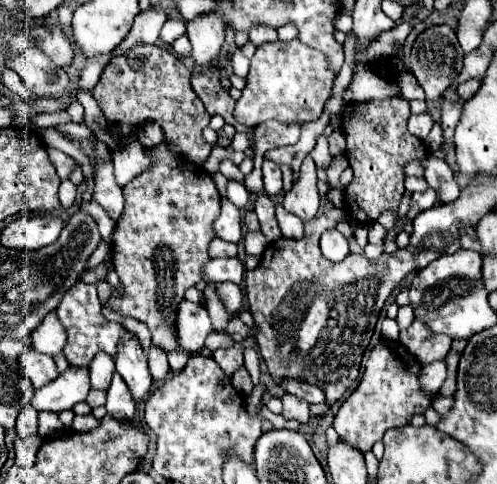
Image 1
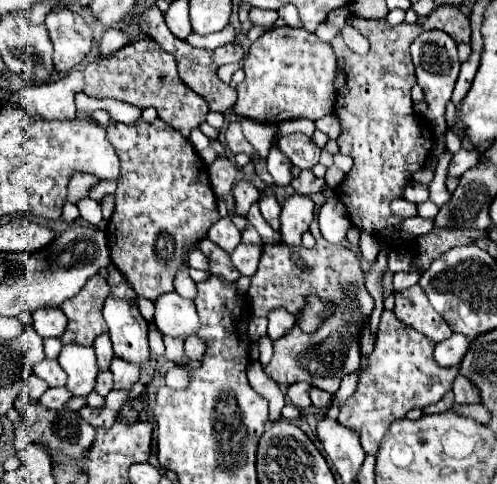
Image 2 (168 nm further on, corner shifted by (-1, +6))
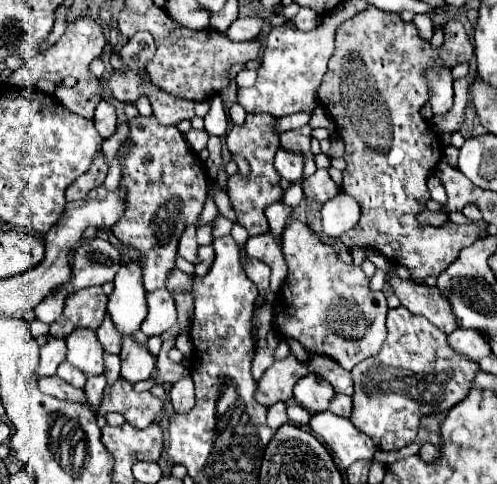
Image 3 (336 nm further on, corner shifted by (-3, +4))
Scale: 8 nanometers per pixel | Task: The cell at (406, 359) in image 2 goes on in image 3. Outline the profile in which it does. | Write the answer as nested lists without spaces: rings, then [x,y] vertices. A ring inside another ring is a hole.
[[[403,306],[389,310],[387,332],[389,336],[381,352],[373,358],[365,358],[353,368],[355,394],[353,394],[351,422],[357,430],[367,434],[379,450],[399,450],[417,438],[421,416],[431,416],[431,414],[445,416],[447,410],[451,410],[451,406],[455,406],[469,394],[471,378],[475,378],[479,368],[475,366],[475,360],[463,358],[463,354],[455,354],[447,346],[447,336],[437,326],[433,326],[425,316],[411,314]]]

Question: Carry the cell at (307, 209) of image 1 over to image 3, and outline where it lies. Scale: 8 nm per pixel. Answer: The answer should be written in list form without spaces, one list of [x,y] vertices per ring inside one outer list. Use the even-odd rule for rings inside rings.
[[[291,222],[283,230],[283,254],[289,266],[287,280],[275,298],[273,328],[283,338],[293,338],[311,354],[331,356],[351,370],[371,354],[377,354],[387,338],[387,300],[383,292],[371,292],[369,278],[355,264],[343,264],[331,244],[325,244],[307,224]]]

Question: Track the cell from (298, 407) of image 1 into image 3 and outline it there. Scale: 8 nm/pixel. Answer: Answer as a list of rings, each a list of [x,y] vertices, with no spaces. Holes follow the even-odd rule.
[[[307,374],[295,384],[295,400],[311,414],[327,410],[333,396],[335,396],[333,386],[325,378],[319,378],[317,374]]]

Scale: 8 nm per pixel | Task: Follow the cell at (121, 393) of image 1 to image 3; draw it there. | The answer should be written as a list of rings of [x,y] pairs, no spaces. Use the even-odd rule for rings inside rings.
[[[123,338],[119,356],[121,356],[121,376],[131,384],[147,380],[157,364],[157,356],[151,354],[145,346],[141,346],[137,338]]]

